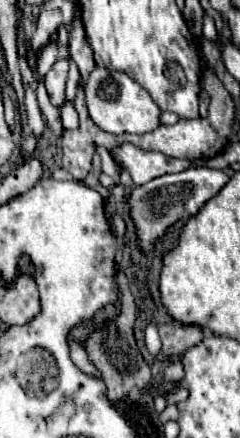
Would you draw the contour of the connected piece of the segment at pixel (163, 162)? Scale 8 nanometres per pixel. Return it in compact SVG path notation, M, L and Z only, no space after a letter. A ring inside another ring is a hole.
M122 142L118 144L116 148L110 150L112 158L122 164L136 186L140 184L146 184L158 176L164 176L164 174L172 174L172 172L182 172L190 166L194 166L190 160L178 160L178 158L170 158L162 152L148 152L148 150L142 150L138 148L136 144L132 142Z

